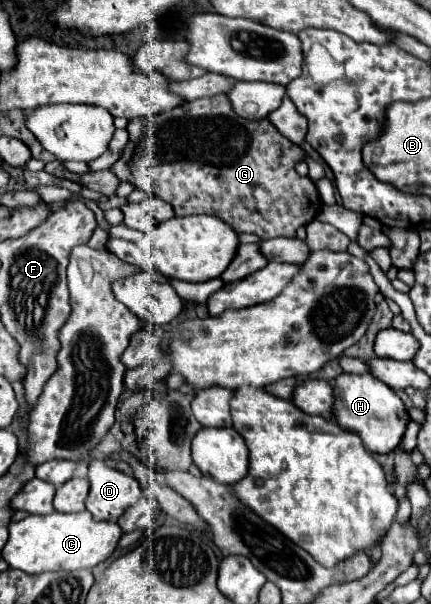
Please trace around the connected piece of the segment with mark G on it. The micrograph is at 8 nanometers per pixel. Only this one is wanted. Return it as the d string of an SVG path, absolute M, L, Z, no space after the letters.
M227 95L201 97L167 113L131 119L127 131L129 143L121 159L113 165L115 175L121 181L129 181L147 191L149 195L169 201L179 217L213 215L225 221L235 233L255 233L261 239L273 239L295 237L295 229L313 221L323 205L315 183L295 171L295 165L307 157L305 149L291 143L287 137L281 137L271 121L249 123L247 119L237 117Z

